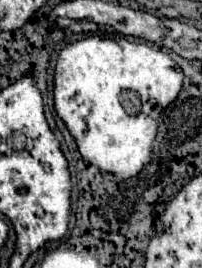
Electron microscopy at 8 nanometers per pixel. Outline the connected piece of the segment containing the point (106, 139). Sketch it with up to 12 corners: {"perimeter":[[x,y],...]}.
{"perimeter":[[89,36],[55,66],[83,160],[127,180],[183,84],[161,50]]}

